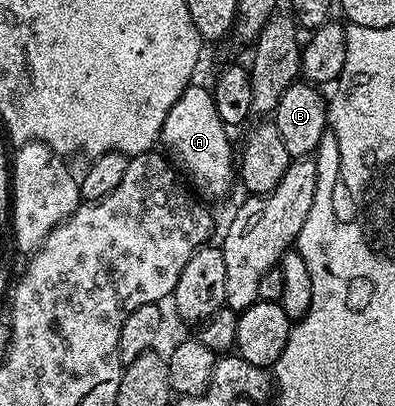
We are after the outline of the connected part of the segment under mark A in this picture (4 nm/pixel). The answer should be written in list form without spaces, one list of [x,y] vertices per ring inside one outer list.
[[[198,85],[186,87],[181,97],[177,97],[159,134],[162,150],[168,160],[182,172],[186,182],[207,201],[221,198],[230,189],[231,179],[233,183],[233,176],[237,171],[237,159],[233,151],[231,155],[231,139],[227,135],[230,135],[229,129],[223,124],[221,117],[217,117],[217,105],[211,91]]]

